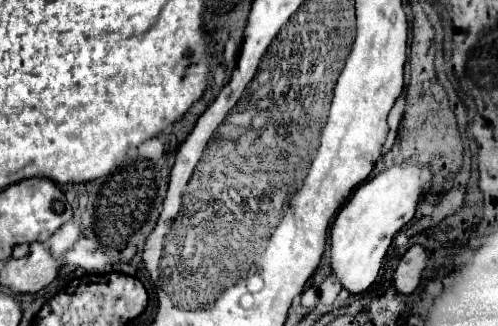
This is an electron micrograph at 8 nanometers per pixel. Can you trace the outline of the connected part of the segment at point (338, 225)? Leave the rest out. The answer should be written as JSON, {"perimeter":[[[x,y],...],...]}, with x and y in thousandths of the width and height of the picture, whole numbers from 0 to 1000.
{"perimeter":[[[823,500],[791,506],[767,525],[747,555],[727,561],[675,660],[663,696],[663,819],[691,893],[715,905],[755,862],[791,715],[831,666],[847,592],[843,525],[847,512]]]}

